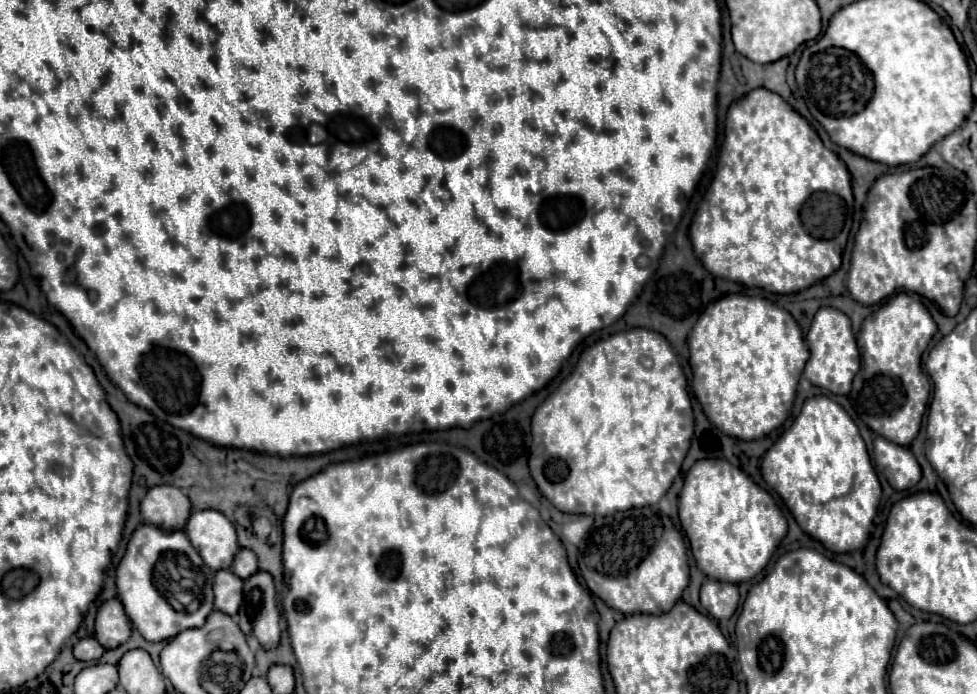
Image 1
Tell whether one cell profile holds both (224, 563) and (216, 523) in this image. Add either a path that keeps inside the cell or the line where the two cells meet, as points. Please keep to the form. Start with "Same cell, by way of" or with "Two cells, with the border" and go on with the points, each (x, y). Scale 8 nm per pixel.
Same cell, by way of (227, 541)

